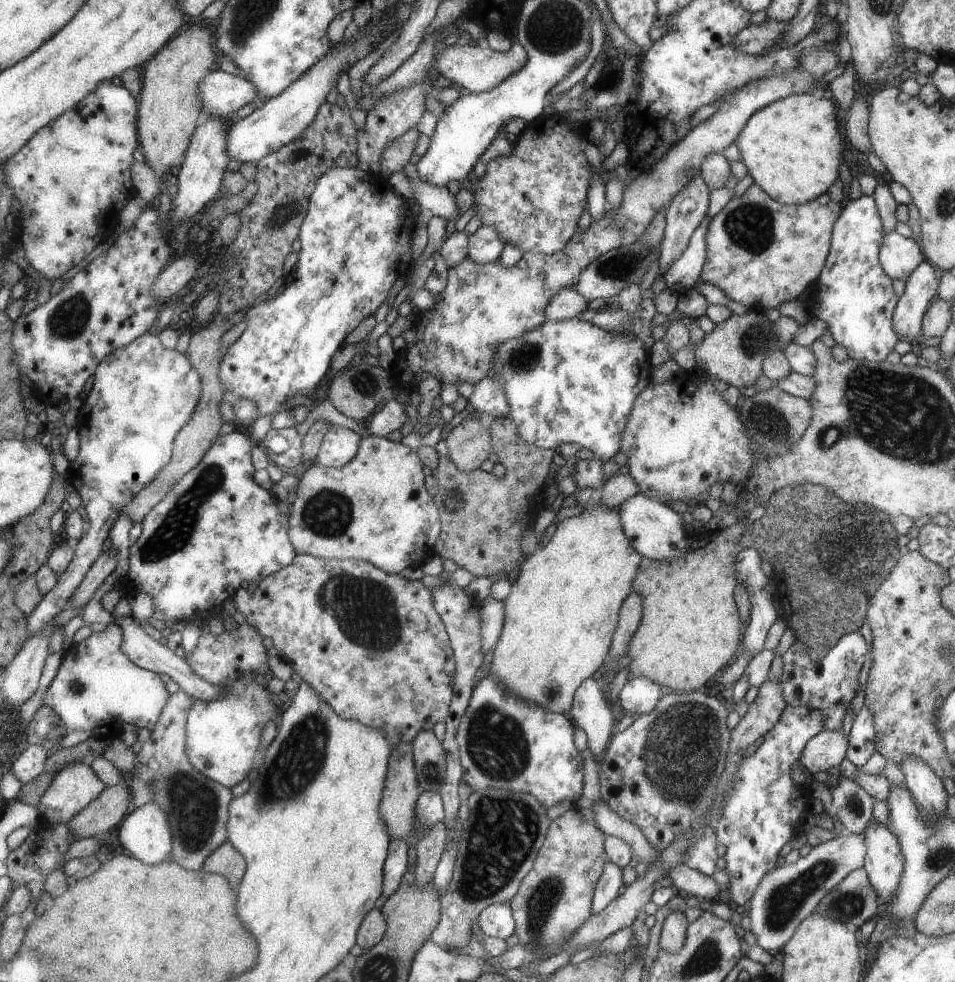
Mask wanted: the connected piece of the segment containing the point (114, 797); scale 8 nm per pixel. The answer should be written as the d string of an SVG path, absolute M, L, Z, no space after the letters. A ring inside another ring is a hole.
M121 776L117 784L107 786L99 798L69 822L69 830L75 838L107 836L119 826L117 824L122 824L125 812L131 806L130 793L124 780L125 777Z

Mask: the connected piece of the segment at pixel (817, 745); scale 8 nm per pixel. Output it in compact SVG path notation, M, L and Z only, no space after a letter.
M822 729L807 741L807 748L802 750L798 762L811 776L817 772L827 772L845 758L847 742L848 736L841 729Z

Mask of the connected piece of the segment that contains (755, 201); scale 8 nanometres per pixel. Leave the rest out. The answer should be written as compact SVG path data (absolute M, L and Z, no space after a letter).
M753 182L739 197L731 197L725 206L708 222L705 233L705 260L699 280L713 284L727 296L747 309L768 312L785 300L798 298L803 288L821 276L825 256L830 252L830 237L834 224L840 217L838 202L819 204L815 199L797 206L775 202L770 195Z

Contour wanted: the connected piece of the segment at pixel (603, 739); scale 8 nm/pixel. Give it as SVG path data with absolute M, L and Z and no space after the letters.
M592 677L586 678L578 686L568 714L574 718L575 728L581 728L585 732L586 746L598 767L601 764L599 755L605 750L605 744L609 740L613 719L609 704Z

